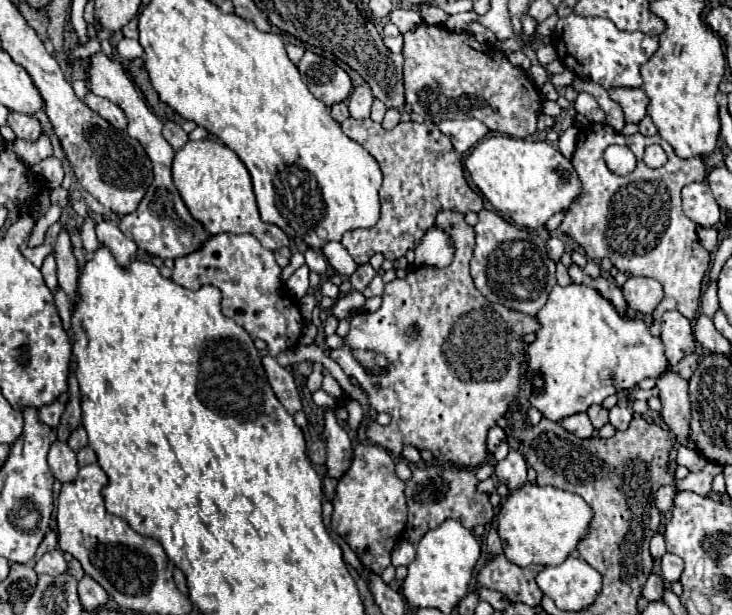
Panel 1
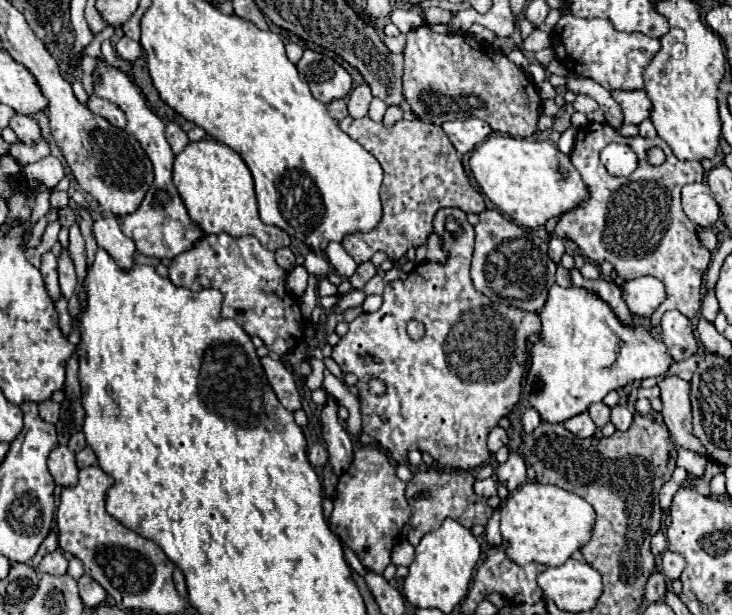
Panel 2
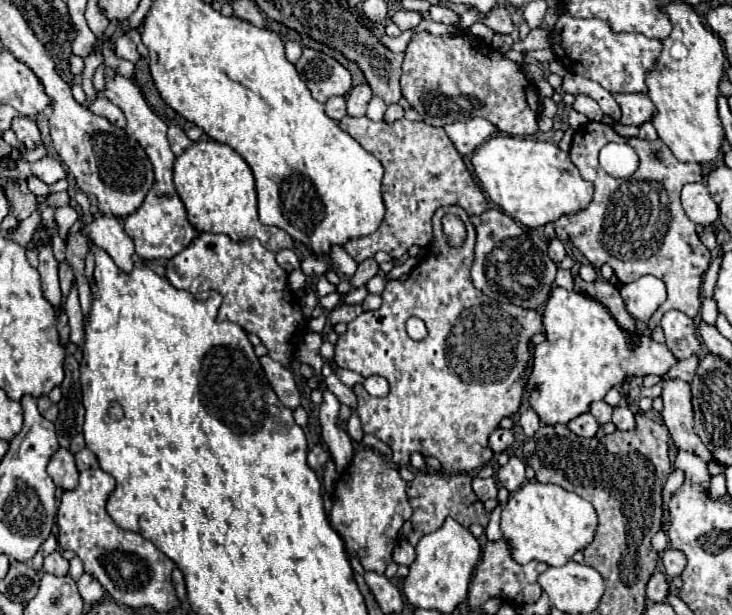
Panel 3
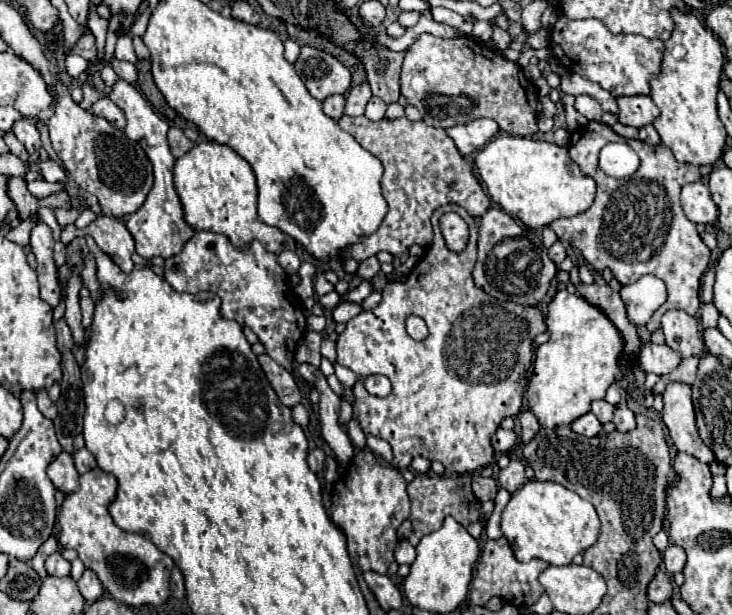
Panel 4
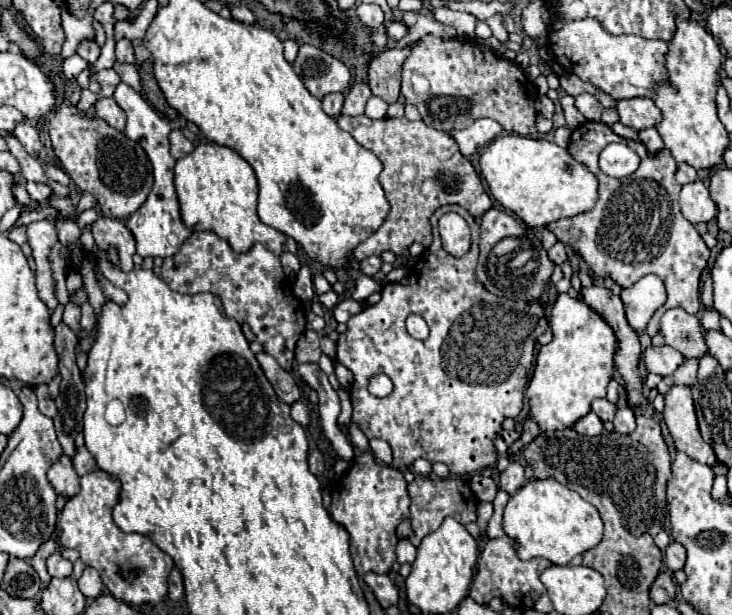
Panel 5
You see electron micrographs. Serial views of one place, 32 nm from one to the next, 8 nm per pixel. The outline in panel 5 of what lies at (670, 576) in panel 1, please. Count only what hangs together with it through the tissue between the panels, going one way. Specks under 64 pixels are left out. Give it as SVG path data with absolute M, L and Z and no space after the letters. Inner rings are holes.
M670 542L670 546L664 552L664 564L666 564L666 568L670 572L682 570L684 564L686 564L686 550L684 550L684 546L678 544L678 542Z

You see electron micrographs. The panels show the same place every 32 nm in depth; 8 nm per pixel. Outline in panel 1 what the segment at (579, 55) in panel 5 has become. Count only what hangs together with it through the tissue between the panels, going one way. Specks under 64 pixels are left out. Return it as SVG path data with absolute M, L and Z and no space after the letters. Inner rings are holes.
M580 14L558 18L550 40L558 52L560 62L566 68L572 68L576 76L590 78L604 88L642 86L640 66L658 48L656 36L648 36L644 32L624 32L624 30L618 30L608 18L586 18Z

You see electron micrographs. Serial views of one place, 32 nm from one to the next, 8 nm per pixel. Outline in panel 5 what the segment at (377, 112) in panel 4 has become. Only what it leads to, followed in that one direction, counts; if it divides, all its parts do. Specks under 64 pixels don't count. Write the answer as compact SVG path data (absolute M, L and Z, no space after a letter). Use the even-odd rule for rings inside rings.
M372 96L368 100L368 104L366 104L366 116L374 118L374 120L384 118L386 116L386 108L388 108L388 104L384 100L380 100L378 96Z

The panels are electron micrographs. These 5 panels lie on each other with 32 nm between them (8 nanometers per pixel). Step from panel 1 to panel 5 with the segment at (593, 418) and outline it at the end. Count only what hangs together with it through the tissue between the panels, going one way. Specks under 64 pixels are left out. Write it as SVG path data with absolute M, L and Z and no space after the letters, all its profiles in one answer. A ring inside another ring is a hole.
M600 398L600 400L592 402L592 412L596 412L596 416L600 416L602 422L608 422L608 420L614 420L616 406L610 404L606 398Z

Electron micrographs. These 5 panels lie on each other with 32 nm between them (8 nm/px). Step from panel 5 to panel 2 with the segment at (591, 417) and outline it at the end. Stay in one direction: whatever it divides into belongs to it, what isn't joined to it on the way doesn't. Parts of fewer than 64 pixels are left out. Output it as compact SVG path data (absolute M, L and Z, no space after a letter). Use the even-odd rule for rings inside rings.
M582 412L582 414L576 414L576 416L572 416L572 418L568 418L566 422L562 422L564 424L564 428L568 428L572 434L576 434L576 436L580 436L580 438L592 438L594 434L596 434L596 426L594 426L594 422L590 420L590 416L588 416L588 412Z

